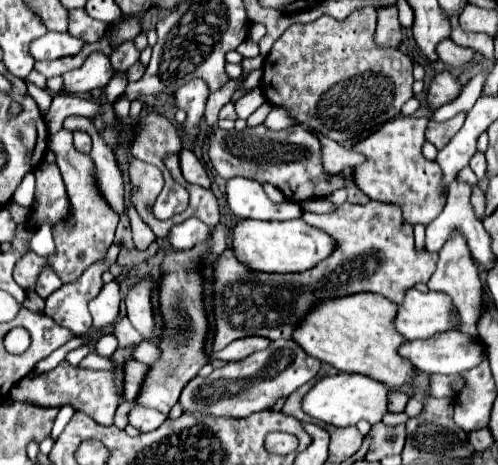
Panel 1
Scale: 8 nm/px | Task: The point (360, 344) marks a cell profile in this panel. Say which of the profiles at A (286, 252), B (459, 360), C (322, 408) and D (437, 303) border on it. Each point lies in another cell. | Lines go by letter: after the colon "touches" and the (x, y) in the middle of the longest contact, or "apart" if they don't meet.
A: apart
B: touches (406, 357)
C: touches (368, 376)
D: touches (395, 325)

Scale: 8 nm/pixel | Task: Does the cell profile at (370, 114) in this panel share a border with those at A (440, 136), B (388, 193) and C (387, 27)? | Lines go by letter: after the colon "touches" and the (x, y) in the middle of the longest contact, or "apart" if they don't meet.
A: apart
B: touches (376, 129)
C: touches (374, 33)

